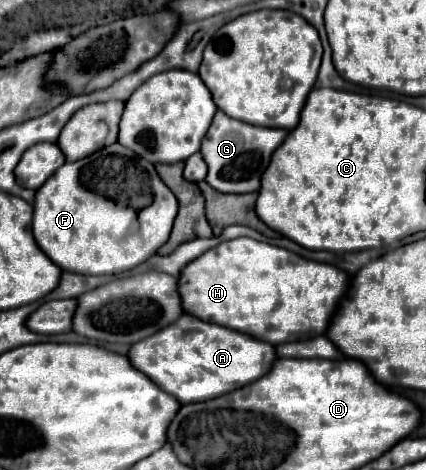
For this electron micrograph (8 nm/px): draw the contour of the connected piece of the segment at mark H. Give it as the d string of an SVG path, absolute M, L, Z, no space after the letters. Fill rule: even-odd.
M237 237L187 263L177 279L177 291L185 313L279 345L323 335L347 283L347 273L333 265L303 259L251 237Z

